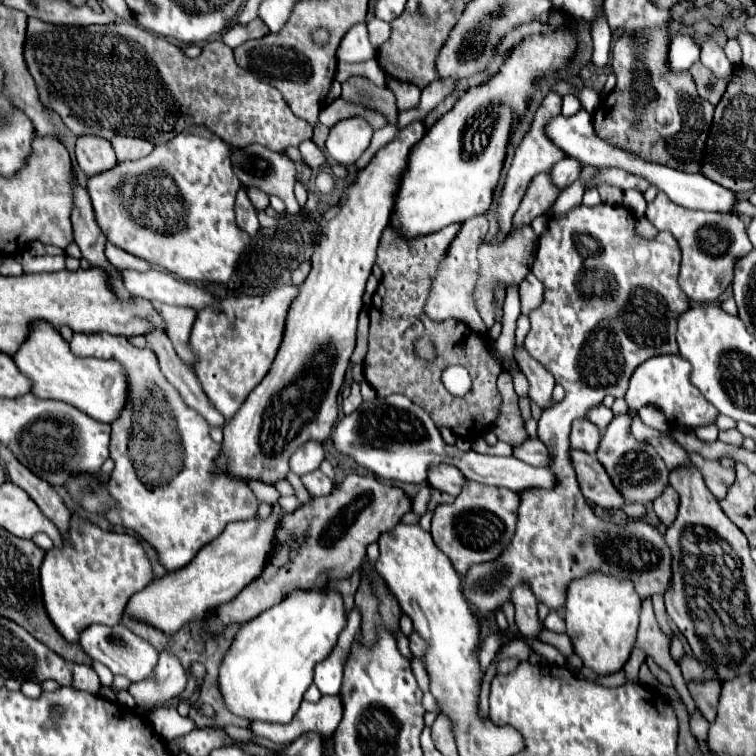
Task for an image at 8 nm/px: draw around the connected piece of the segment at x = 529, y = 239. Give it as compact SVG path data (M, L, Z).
M522 225L518 229L514 229L510 235L506 235L506 239L498 245L488 245L488 243L482 243L480 249L478 249L478 263L480 263L480 269L478 269L478 281L476 281L476 287L474 287L474 303L476 303L476 309L482 317L482 321L486 323L486 327L492 327L494 325L494 303L492 303L492 279L500 279L504 281L506 285L512 285L512 283L520 283L526 273L530 271L532 263L534 263L534 251L536 251L536 233L532 231L530 225Z

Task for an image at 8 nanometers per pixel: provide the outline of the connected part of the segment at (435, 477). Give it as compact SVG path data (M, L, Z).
M440 463L440 465L432 465L428 469L428 483L448 495L458 495L460 489L462 489L462 475L456 467L452 465L446 465L446 463Z

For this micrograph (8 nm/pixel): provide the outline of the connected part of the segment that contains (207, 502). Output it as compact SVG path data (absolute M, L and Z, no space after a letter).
M74 333L70 349L74 355L82 358L116 359L128 375L126 381L132 395L138 397L126 399L120 417L112 423L110 459L114 461L114 471L108 481L108 493L112 495L108 519L112 523L138 531L146 541L150 541L150 545L154 545L164 569L172 571L188 565L204 543L212 541L216 535L220 535L220 531L224 531L226 523L252 519L256 515L258 499L252 495L246 483L234 481L228 475L224 475L224 463L220 463L220 469L210 483L210 473L214 471L214 459L220 453L220 445L210 439L208 421L204 421L200 413L188 407L180 399L176 387L172 387L172 383L168 383L168 379L162 375L158 359L148 347L132 347L124 337L116 337L110 333Z

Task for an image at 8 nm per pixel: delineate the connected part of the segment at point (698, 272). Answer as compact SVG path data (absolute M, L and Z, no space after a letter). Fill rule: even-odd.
M658 191L656 199L648 203L646 217L652 225L658 227L658 231L668 231L676 237L682 251L678 285L688 295L688 299L696 303L714 303L732 281L734 261L752 249L752 243L746 235L746 227L738 215L684 209L672 203L662 191ZM720 245L726 245L724 253L716 253L720 251Z

